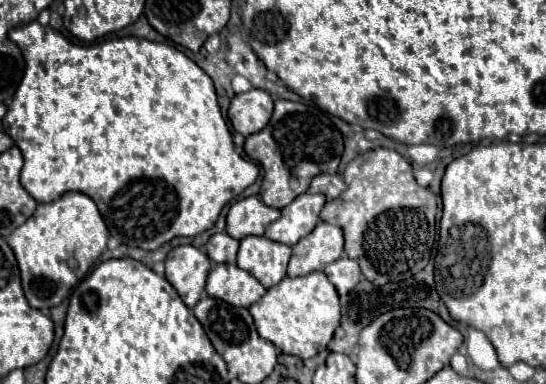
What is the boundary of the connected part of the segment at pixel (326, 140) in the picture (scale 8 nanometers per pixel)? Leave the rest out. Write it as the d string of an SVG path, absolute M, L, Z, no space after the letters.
M275 100L275 112L273 112L269 124L261 132L247 136L245 154L253 162L261 164L265 170L265 176L261 180L261 194L259 194L261 200L271 208L281 210L287 204L291 204L299 194L307 192L311 180L317 174L335 174L337 172L341 154L343 154L343 136L337 130L337 126L331 122L329 114L323 112L321 108L299 104L299 102L289 102L289 100Z

